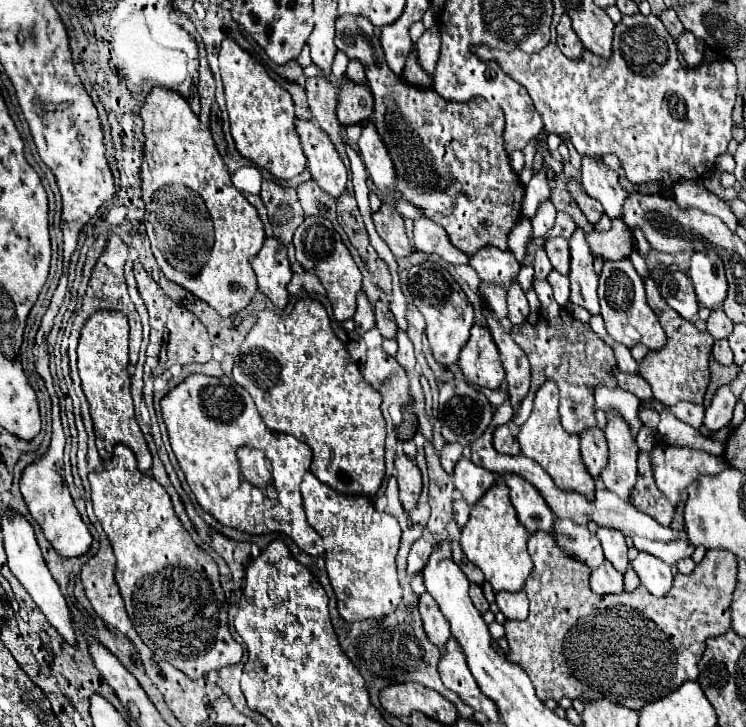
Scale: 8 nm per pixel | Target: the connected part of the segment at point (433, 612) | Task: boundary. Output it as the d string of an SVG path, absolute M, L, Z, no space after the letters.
M424 593L424 595L420 597L418 611L420 611L420 617L422 617L424 631L426 631L428 639L430 639L436 647L444 647L446 641L450 639L450 627L448 627L448 621L442 617L438 605L434 603L434 599L432 599L428 593Z

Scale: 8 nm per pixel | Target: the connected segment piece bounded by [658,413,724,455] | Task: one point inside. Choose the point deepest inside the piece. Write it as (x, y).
(674, 432)

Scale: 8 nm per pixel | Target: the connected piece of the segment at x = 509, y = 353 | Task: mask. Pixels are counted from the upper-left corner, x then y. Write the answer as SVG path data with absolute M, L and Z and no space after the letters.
M484 307L484 315L488 321L488 329L494 337L494 343L500 351L502 367L506 371L506 383L508 383L508 399L512 403L512 409L518 411L522 399L528 393L530 387L530 363L526 353L510 339L510 335L500 327L498 319L492 317L490 309Z

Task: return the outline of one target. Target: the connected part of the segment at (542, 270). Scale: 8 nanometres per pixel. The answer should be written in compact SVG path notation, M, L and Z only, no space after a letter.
M540 247L536 251L536 257L534 257L534 279L540 279L540 281L546 279L550 271L552 271L552 265L550 265L550 261L546 257L546 251Z

